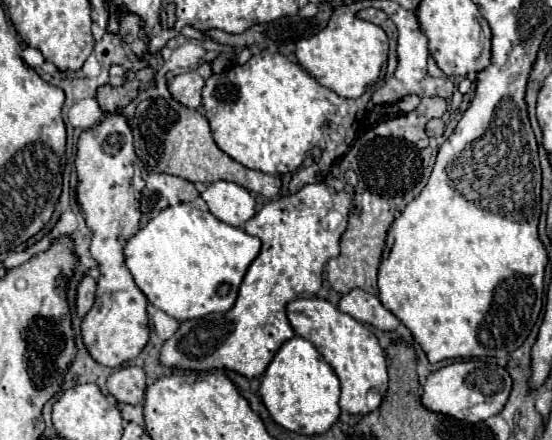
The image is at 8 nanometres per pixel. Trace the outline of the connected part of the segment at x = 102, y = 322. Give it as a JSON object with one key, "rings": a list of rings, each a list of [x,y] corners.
{"rings":[[[111,114],[97,126],[85,130],[77,144],[75,168],[79,176],[77,200],[83,218],[93,232],[91,256],[97,260],[101,270],[95,304],[81,324],[83,342],[99,364],[117,368],[133,360],[149,340],[149,300],[135,286],[123,258],[125,242],[139,232],[139,200],[145,186],[127,118],[121,114]]]}

